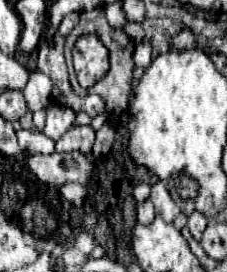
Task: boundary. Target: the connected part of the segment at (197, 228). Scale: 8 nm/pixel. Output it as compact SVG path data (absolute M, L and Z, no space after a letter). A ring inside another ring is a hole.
M194 211L194 213L188 217L188 229L190 229L190 233L192 233L194 239L200 239L200 237L202 237L206 225L208 225L208 219L202 217L202 213L198 213L198 211Z

